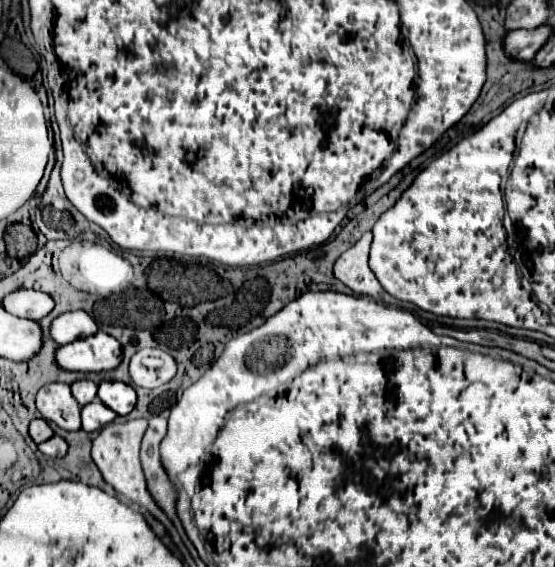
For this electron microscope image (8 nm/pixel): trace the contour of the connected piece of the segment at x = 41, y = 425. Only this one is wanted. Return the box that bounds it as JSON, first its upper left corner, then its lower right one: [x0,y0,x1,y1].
[29,418,53,444]

